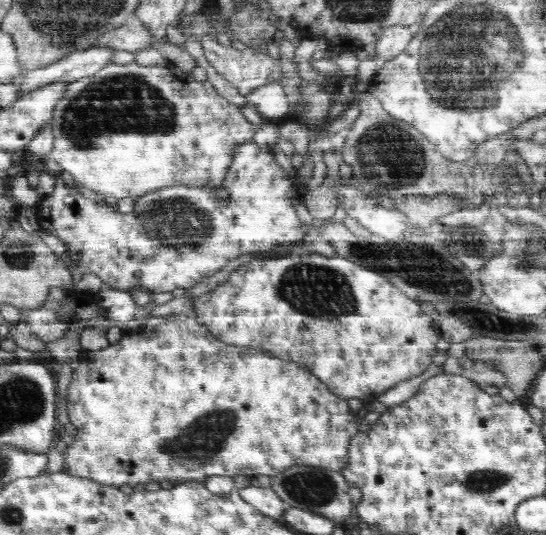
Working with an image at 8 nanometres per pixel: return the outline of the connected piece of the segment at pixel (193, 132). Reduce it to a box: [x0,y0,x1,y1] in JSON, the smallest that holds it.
[47,61,256,198]

